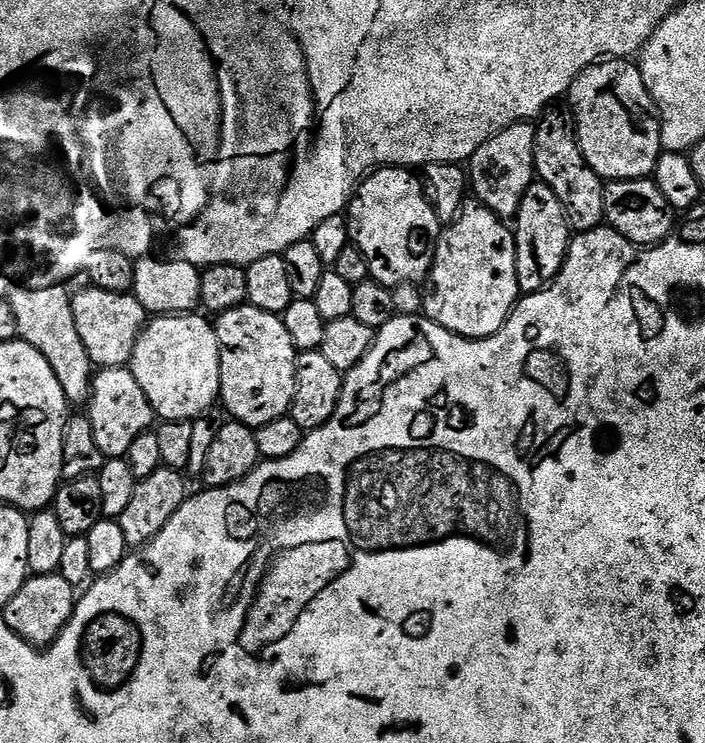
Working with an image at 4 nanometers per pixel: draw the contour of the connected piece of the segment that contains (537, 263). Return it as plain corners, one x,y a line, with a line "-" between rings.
534,180
525,190
525,194
517,203
515,270
518,274
518,284
523,295
540,292
556,280
561,272
573,238
573,231
566,226
564,207
550,186
539,180

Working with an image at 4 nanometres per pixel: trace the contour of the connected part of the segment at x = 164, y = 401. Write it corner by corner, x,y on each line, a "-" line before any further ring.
200,314
157,316
145,323
130,365
138,386
161,421
193,421
207,413
220,395
220,347
213,321

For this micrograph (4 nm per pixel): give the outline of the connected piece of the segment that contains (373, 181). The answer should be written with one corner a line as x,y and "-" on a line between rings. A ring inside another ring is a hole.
385,166
365,175
346,208
346,217
351,243
357,244
362,250
371,279
385,284
390,289
403,284
420,284
429,279
436,257
436,243
440,240
442,222
436,217
436,210
426,195
421,177
415,171

